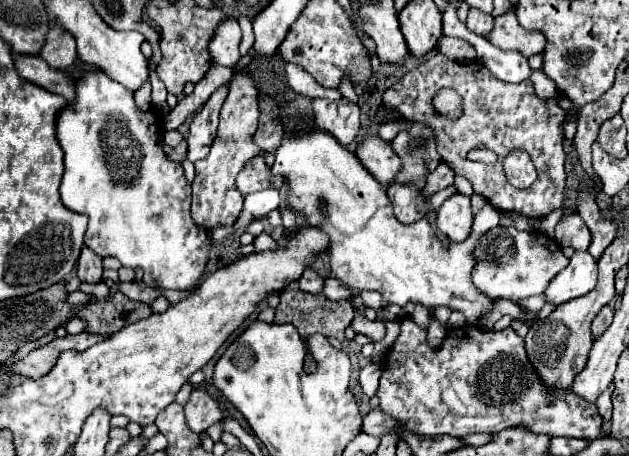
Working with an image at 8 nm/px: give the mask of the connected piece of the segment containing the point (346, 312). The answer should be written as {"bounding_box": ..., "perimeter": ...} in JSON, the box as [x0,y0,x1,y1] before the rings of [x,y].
{"bounding_box":[276,283,354,341],"perimeter":[[[296,283],[286,293],[292,293],[292,295],[282,295],[282,303],[276,309],[278,323],[292,323],[304,339],[314,333],[320,333],[324,337],[336,337],[338,341],[344,341],[344,331],[346,331],[346,327],[350,327],[350,323],[354,319],[354,309],[350,303],[346,303],[346,301],[338,303],[338,301],[326,299],[324,295],[304,293],[296,287]]]}

